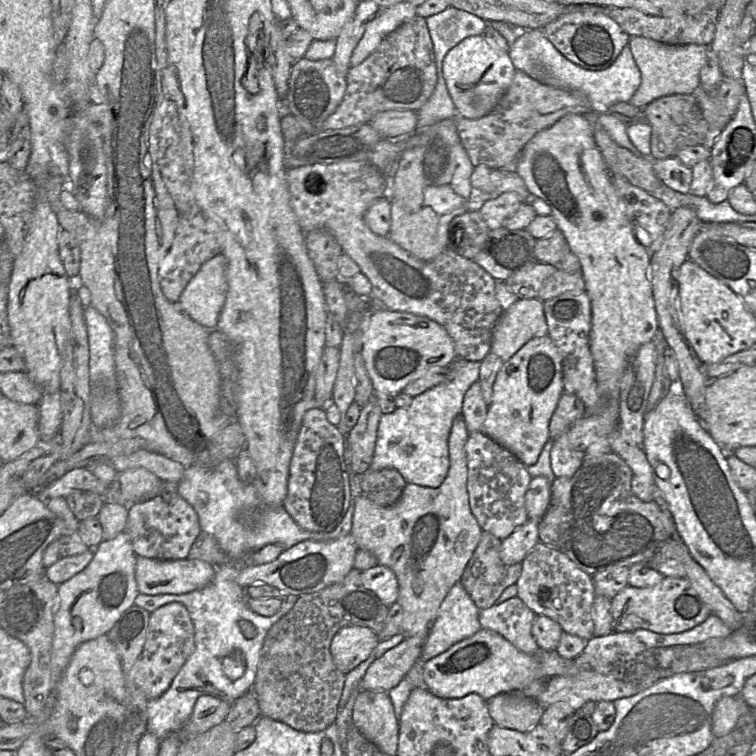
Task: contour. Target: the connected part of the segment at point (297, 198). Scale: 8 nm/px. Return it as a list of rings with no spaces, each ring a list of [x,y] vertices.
[[[350,161],[337,164],[315,164],[286,170],[290,205],[302,230],[315,229],[330,232],[347,254],[358,265],[360,273],[371,283],[372,300],[391,311],[406,312],[427,317],[440,324],[454,343],[458,358],[483,361],[490,352],[493,329],[504,312],[495,296],[496,280],[473,260],[447,248],[436,258],[424,261],[394,243],[388,236],[375,235],[364,221],[367,209],[389,192],[389,180],[368,161]]]

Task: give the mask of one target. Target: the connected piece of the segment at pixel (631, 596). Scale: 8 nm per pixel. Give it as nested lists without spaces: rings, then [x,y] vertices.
[[[664,577],[653,586],[623,588],[611,599],[611,613],[614,632],[632,633],[644,629],[666,635],[696,627],[710,616],[711,611],[686,578]]]

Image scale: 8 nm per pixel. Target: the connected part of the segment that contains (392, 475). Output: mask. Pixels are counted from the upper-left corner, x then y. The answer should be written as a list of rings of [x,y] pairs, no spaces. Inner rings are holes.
[[[394,468],[368,469],[361,475],[360,488],[369,500],[381,507],[394,505],[402,495],[406,480]]]

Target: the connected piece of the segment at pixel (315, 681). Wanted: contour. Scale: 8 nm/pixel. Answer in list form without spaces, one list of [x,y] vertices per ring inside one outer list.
[[[355,569],[341,582],[300,597],[295,606],[270,628],[260,651],[257,674],[251,689],[258,700],[260,714],[305,733],[320,732],[332,725],[339,712],[339,701],[346,681],[346,675],[333,661],[330,651],[332,640],[342,628],[348,626],[366,627],[376,634],[380,633],[385,627],[389,609],[373,591],[363,585],[361,571]]]

